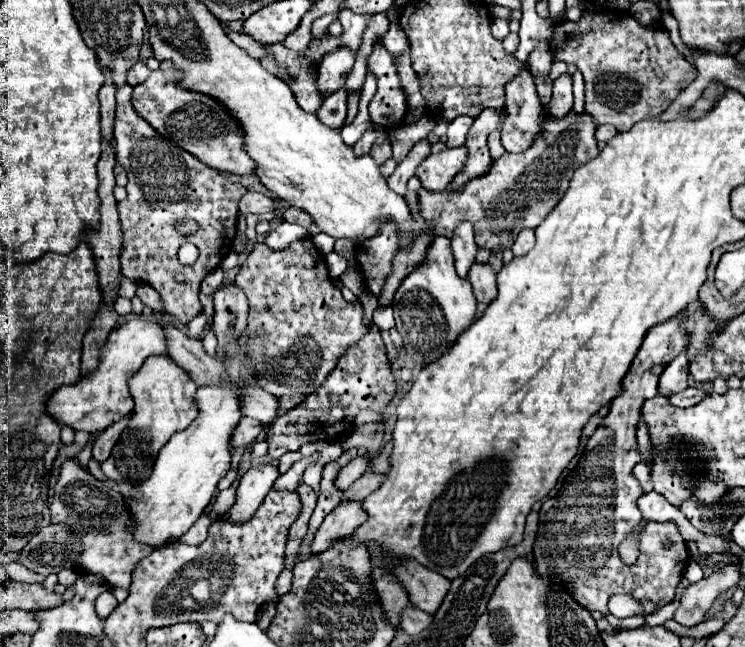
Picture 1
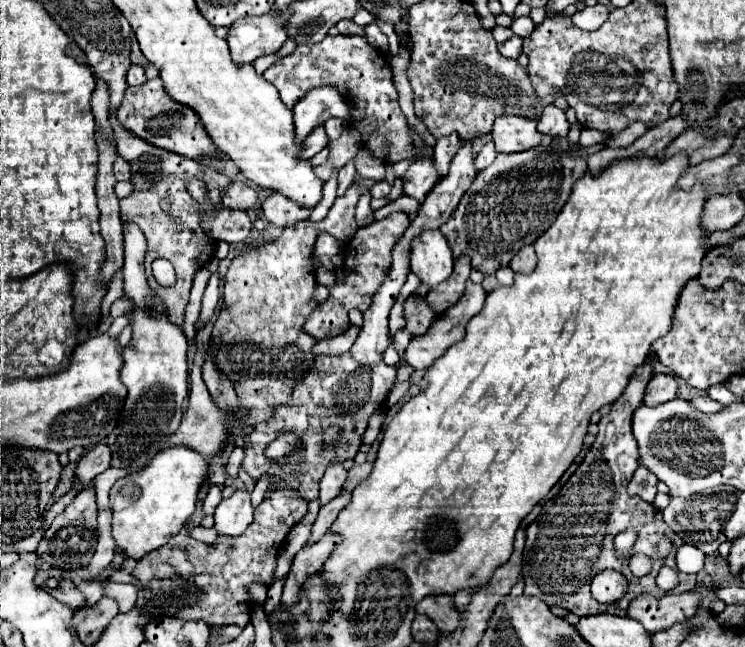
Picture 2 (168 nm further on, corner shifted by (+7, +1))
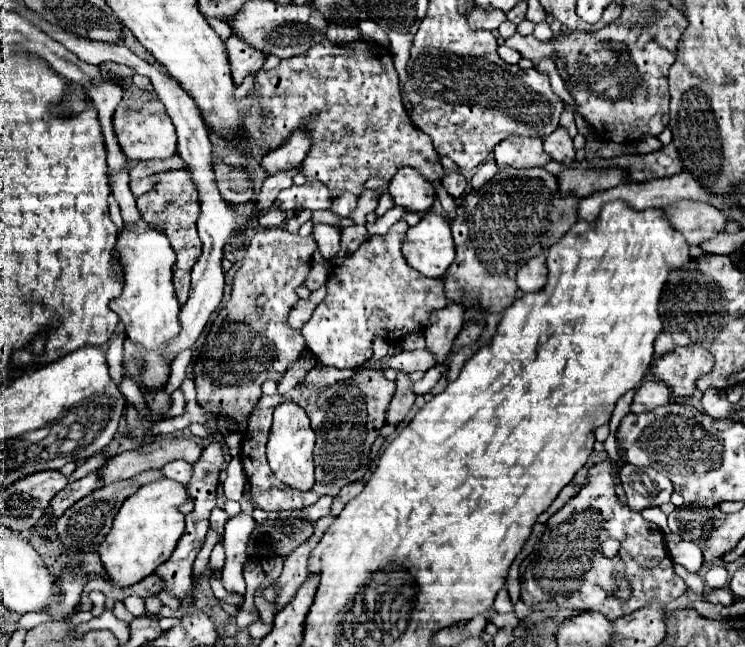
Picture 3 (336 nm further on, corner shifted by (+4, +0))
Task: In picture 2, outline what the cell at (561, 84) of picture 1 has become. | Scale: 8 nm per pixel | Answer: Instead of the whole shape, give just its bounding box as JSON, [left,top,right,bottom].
[538,105,568,137]

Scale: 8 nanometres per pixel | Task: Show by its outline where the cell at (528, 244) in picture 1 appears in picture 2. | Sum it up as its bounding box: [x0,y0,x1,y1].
[510,245,536,273]

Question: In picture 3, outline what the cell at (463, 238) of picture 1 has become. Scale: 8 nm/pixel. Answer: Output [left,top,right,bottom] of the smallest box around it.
[423,300,465,364]

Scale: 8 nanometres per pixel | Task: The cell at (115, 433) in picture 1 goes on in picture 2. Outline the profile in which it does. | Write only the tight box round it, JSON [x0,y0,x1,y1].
[74,443,110,485]

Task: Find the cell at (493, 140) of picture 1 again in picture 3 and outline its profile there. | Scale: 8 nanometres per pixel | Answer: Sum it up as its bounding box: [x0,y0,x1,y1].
[471,160,497,188]

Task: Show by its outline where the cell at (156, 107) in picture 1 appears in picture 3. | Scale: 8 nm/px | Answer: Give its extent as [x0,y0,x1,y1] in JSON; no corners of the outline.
[113,98,177,160]

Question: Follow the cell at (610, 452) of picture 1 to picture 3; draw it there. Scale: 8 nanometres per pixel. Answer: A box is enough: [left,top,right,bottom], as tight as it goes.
[521,448,687,620]

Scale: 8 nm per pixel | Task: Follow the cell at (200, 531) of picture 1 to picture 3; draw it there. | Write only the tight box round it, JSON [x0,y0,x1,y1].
[209,542,225,568]

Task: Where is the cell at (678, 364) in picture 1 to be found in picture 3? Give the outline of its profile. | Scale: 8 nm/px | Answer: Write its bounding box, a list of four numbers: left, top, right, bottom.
[631,382,671,414]

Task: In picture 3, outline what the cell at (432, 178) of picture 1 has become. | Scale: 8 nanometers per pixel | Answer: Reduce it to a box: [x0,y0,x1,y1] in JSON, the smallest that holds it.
[389,168,435,212]

